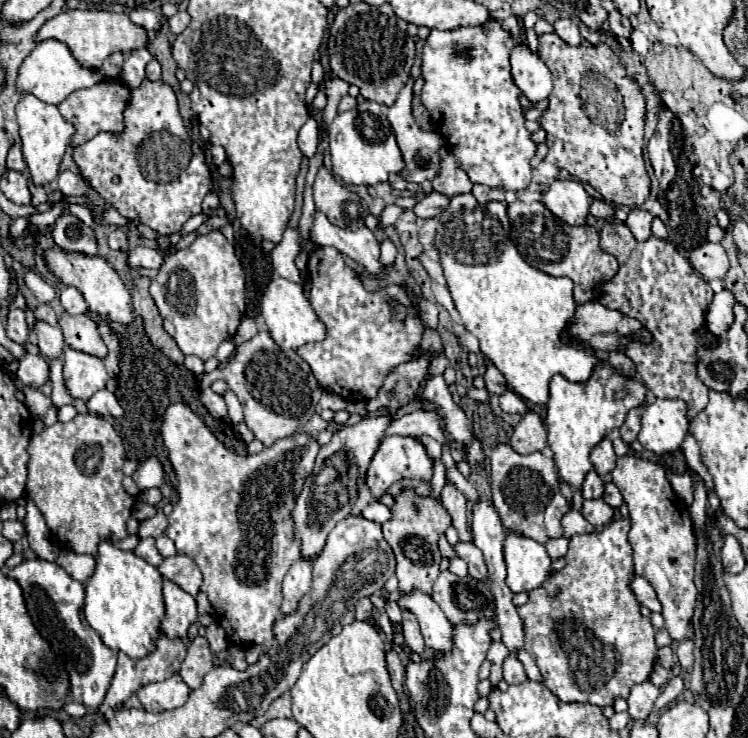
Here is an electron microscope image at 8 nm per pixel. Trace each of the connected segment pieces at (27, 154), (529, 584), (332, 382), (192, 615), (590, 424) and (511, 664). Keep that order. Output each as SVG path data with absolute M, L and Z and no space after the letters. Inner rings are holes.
M34 95L20 99L20 103L16 105L16 117L18 117L18 125L20 125L22 155L24 155L24 161L28 165L32 183L36 187L50 183L52 179L58 177L58 167L60 167L64 151L70 143L70 137L74 135L74 127L62 119L58 107L44 103Z
M508 533L504 539L506 585L514 591L532 591L540 587L550 573L550 557L546 547L518 533Z
M316 247L310 253L308 273L310 273L310 279L312 279L310 303L312 303L312 309L316 311L318 319L326 325L326 339L324 341L316 341L316 343L306 343L306 345L298 347L296 353L310 365L312 373L314 373L314 377L320 383L322 389L332 391L332 393L340 395L342 399L346 399L350 403L352 401L362 401L362 399L374 399L378 395L386 375L394 367L398 367L400 363L416 359L414 353L420 351L424 325L416 317L416 309L412 309L412 305L410 305L406 289L400 287L400 285L388 285L382 291L372 291L372 293L366 291L360 275L354 269L350 269L344 263L342 255L336 249L332 249L332 247ZM392 301L408 307L406 321L396 321L394 319Z
M164 579L162 593L164 593L164 607L166 607L162 631L172 639L184 637L190 623L196 621L196 617L198 617L196 601L192 595L182 591L176 583L172 583L168 579Z
M600 359L590 375L588 381L584 383L572 383L560 375L554 375L552 381L550 381L550 401L546 405L546 429L548 429L548 445L554 453L554 463L556 463L556 469L558 469L558 475L562 481L566 481L568 485L580 489L586 473L592 467L588 455L590 451L614 429L620 429L628 411L630 409L636 409L636 407L642 407L648 403L648 387L638 379L638 377L628 377L628 375L622 375L618 369L614 369L608 361Z
M506 657L504 663L502 663L502 669L504 669L504 681L508 685L514 685L514 683L524 683L528 677L526 677L526 671L522 667L522 663L516 659L516 657Z

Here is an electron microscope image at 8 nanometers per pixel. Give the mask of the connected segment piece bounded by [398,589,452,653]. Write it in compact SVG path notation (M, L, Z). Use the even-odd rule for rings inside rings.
M412 589L400 595L398 607L402 611L410 611L416 615L426 647L432 647L440 653L450 649L452 623L444 617L444 613L440 613L440 607L434 603L430 595L422 593L420 589Z

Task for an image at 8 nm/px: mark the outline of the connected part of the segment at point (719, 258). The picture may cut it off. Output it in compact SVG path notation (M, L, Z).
M704 243L689 254L692 267L704 279L722 279L728 271L728 255L720 243Z

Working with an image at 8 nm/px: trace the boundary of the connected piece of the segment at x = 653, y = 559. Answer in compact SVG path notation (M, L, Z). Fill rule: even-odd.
M634 455L618 457L616 469L612 471L612 481L620 489L624 503L630 511L630 533L628 541L632 545L634 571L636 575L650 581L658 601L662 603L664 627L674 641L682 641L690 635L692 611L696 605L694 587L694 561L696 561L696 537L692 519L686 503L672 491L664 467L652 461L638 459Z

